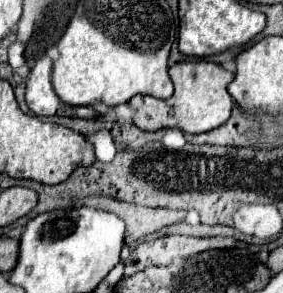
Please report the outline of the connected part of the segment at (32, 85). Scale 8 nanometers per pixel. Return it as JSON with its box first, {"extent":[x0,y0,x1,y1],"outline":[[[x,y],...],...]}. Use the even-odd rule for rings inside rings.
{"extent":[25,55,99,119],"outline":[[[47,55],[37,59],[35,67],[31,69],[29,79],[27,79],[27,93],[25,93],[29,109],[37,117],[61,115],[61,117],[97,119],[99,113],[93,107],[71,107],[71,105],[65,105],[57,97],[57,93],[53,91],[53,85],[51,85],[51,69],[53,69],[53,63]]]}

